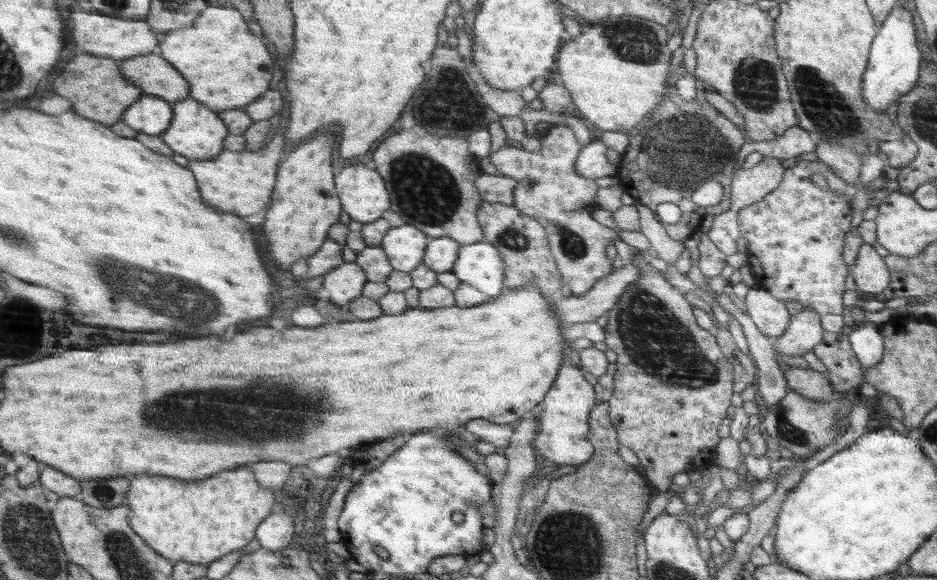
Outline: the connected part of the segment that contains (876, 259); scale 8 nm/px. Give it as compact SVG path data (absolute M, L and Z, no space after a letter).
M864 243L852 270L854 282L859 290L876 294L890 286L892 274L890 270L886 270L886 266L882 256L874 250L873 246Z

